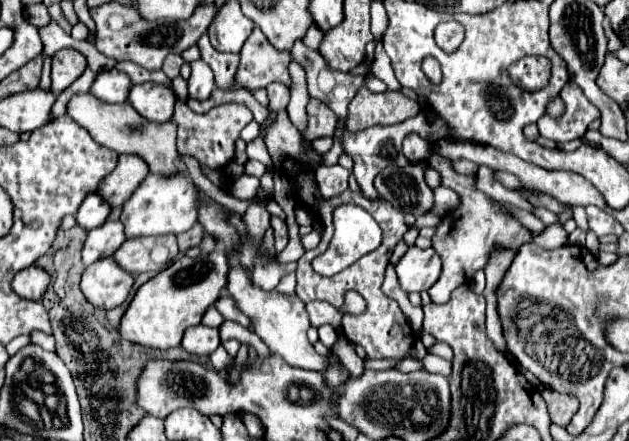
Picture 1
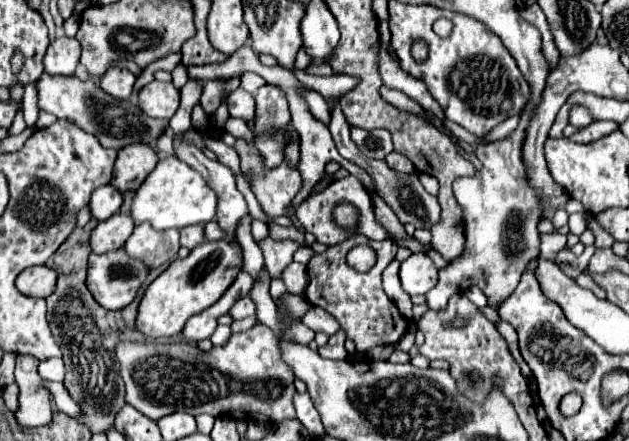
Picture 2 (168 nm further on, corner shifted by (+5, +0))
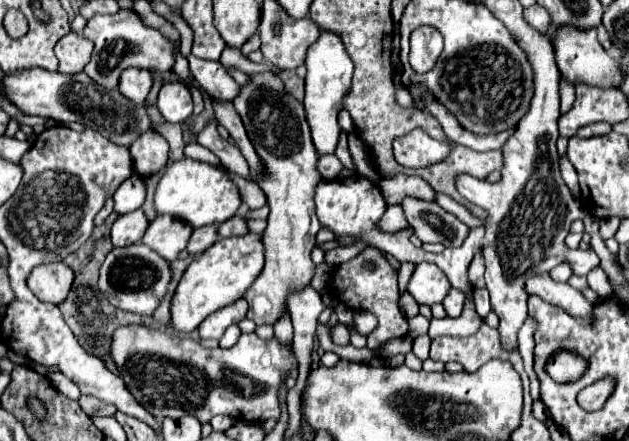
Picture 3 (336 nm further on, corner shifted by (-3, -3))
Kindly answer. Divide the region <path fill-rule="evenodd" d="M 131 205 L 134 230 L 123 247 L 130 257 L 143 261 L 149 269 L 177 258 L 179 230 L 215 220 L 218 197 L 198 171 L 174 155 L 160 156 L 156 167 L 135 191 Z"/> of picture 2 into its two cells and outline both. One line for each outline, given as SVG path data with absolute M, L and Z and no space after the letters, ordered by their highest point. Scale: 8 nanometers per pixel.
M174 155L160 156L156 167L135 191L131 205L134 224L147 222L158 231L183 229L215 220L218 197L198 171Z
M147 222L135 224L132 235L123 247L130 257L143 261L149 269L158 268L177 258L178 249L181 247L179 230L158 231Z

